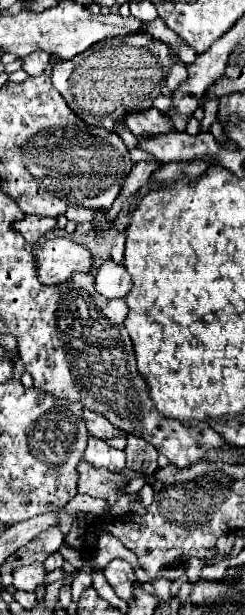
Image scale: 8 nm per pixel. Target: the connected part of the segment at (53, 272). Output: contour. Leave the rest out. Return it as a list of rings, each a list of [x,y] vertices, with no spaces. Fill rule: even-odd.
[[[68,238],[46,240],[40,250],[32,252],[38,266],[38,278],[44,284],[66,282],[76,272],[90,272],[90,252]]]

